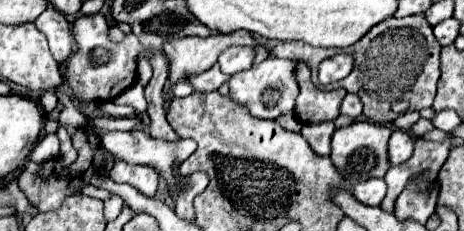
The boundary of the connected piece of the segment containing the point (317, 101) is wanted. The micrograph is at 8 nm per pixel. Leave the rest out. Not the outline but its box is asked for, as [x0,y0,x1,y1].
[296,66,346,122]

